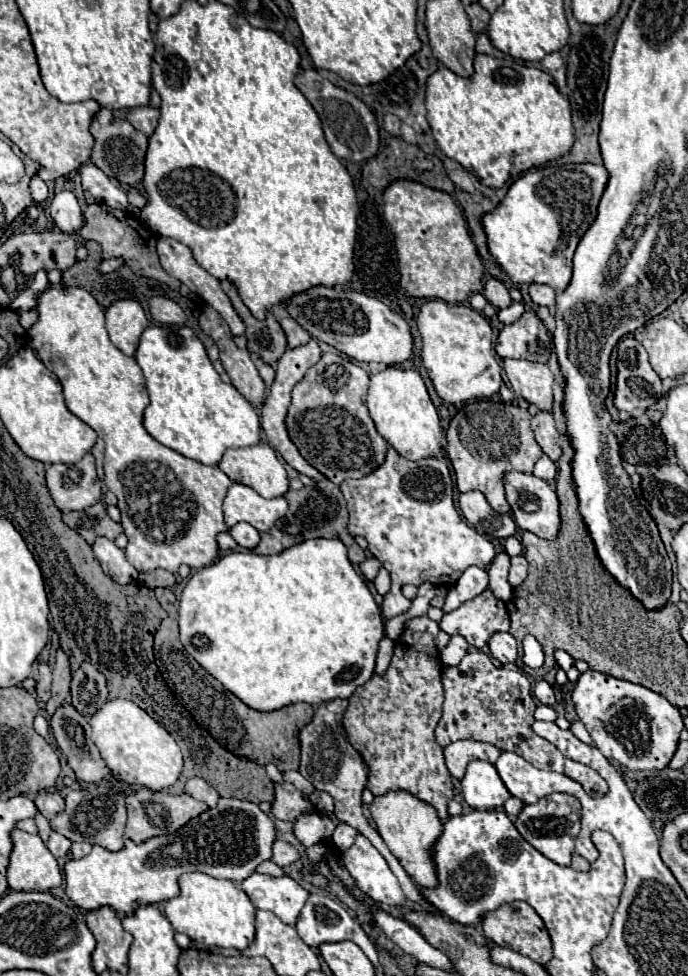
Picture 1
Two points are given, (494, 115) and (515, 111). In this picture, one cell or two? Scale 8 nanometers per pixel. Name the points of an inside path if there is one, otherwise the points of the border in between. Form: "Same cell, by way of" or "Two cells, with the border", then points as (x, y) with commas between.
Same cell, by way of (509, 109)

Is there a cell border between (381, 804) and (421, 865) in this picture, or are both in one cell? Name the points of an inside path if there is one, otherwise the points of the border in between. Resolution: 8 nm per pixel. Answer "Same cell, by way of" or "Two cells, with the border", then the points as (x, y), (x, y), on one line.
Same cell, by way of (383, 812), (402, 820)

